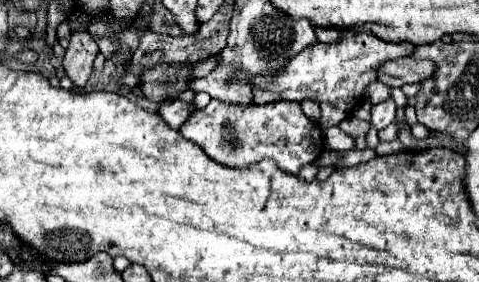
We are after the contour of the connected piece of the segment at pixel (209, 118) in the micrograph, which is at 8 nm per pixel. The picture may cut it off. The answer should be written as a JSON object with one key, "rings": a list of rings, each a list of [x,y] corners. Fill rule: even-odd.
{"rings":[[[217,99],[205,109],[195,109],[179,133],[197,143],[211,159],[225,167],[249,167],[261,159],[275,159],[281,171],[297,175],[301,167],[321,155],[321,131],[301,111],[297,101],[273,101],[267,105],[229,105]]]}

